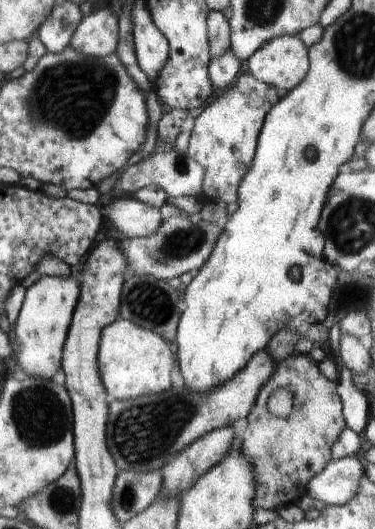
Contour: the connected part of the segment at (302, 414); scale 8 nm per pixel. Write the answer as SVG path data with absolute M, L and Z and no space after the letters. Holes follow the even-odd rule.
M291 354L279 362L274 375L261 387L255 404L248 414L248 426L241 439L241 452L251 463L256 480L255 508L277 510L294 504L307 493L307 483L331 462L331 447L339 435L347 428L342 411L342 400L337 392L338 383L324 377L319 371L318 363L308 354ZM288 388L293 393L293 412L291 416L281 418L273 416L267 410L267 401L274 390Z

